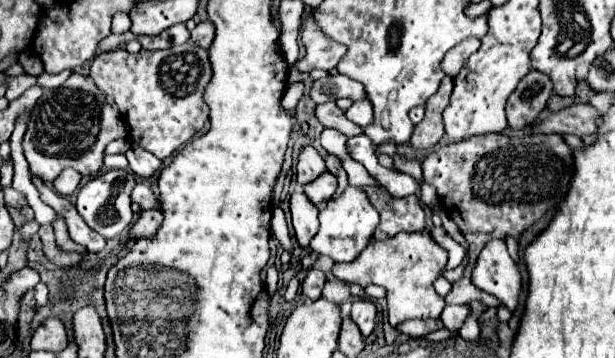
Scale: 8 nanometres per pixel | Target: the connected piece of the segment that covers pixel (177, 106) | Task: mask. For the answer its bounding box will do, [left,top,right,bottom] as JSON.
[89,41,213,161]

